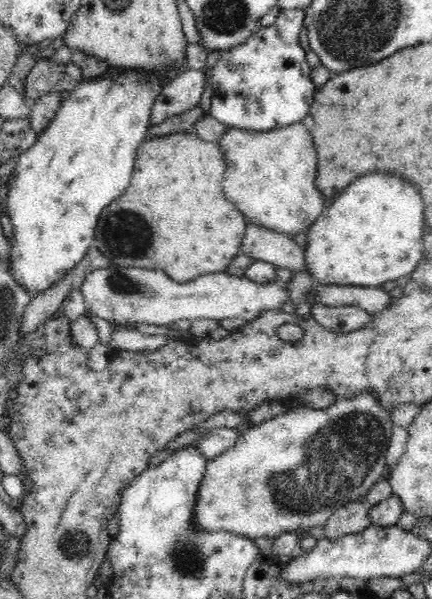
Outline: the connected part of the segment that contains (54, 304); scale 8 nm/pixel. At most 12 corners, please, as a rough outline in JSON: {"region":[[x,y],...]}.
{"region":[[98,247],[60,281],[33,295],[21,336],[57,316],[63,299],[97,269],[110,267]]}

